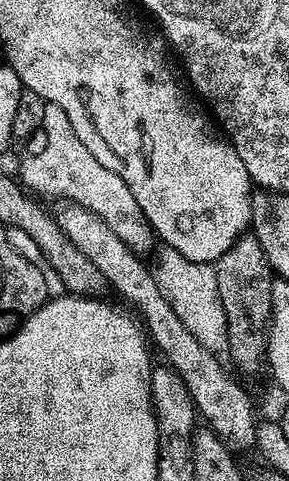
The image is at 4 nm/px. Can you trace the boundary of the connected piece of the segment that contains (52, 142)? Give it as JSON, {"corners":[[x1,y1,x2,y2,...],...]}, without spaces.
{"corners":[[46,104,43,137,44,146,20,165,18,177,23,186,33,194,60,197,56,199,72,201,75,205,94,211,112,228,118,239,125,241,137,253,147,254,147,249,153,248,154,234,148,220,142,215,142,207,138,207,138,199,130,195,130,187,126,187,126,183,122,183,114,171,102,167,102,163,90,155,86,143,74,135,74,127,70,127,70,119,66,119,66,111,62,111,62,107]]}

